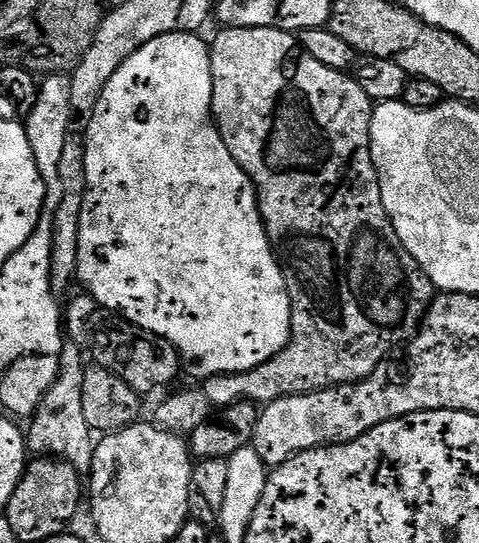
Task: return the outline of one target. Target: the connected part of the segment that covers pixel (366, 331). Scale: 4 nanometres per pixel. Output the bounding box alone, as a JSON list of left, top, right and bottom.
[203,28,435,410]

